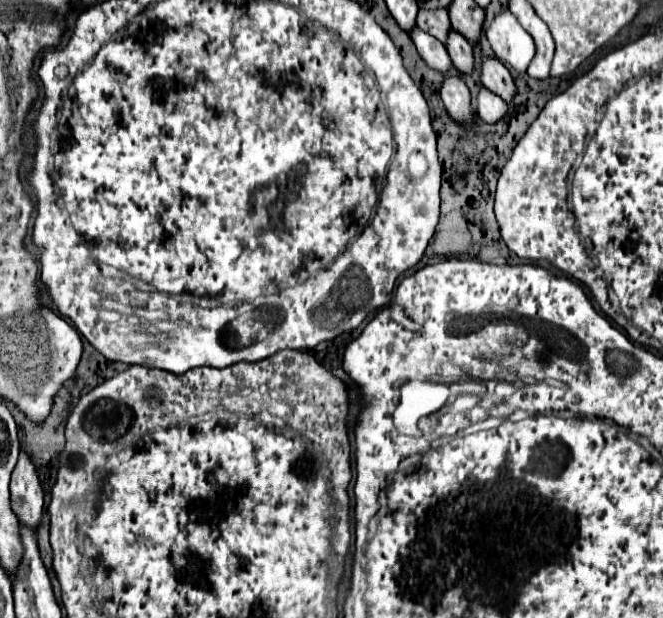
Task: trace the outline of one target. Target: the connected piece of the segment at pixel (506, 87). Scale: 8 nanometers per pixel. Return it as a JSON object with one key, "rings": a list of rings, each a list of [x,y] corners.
{"rings":[[[483,59],[481,83],[507,103],[511,103],[513,97],[517,95],[517,87],[513,83],[509,69],[505,69],[505,65],[497,59]]]}

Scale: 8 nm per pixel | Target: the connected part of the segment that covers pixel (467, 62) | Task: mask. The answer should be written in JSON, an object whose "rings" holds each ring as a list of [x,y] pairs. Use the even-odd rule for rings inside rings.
{"rings":[[[451,31],[449,39],[447,39],[447,51],[449,51],[449,57],[453,61],[453,67],[467,75],[475,69],[475,59],[473,59],[473,47],[469,45],[467,39],[463,39],[457,31]]]}

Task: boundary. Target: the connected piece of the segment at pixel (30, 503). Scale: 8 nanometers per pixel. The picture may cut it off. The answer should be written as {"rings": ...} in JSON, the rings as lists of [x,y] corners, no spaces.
{"rings":[[[21,451],[17,467],[11,475],[11,509],[19,523],[37,533],[43,517],[43,489],[37,479],[35,465]]]}

